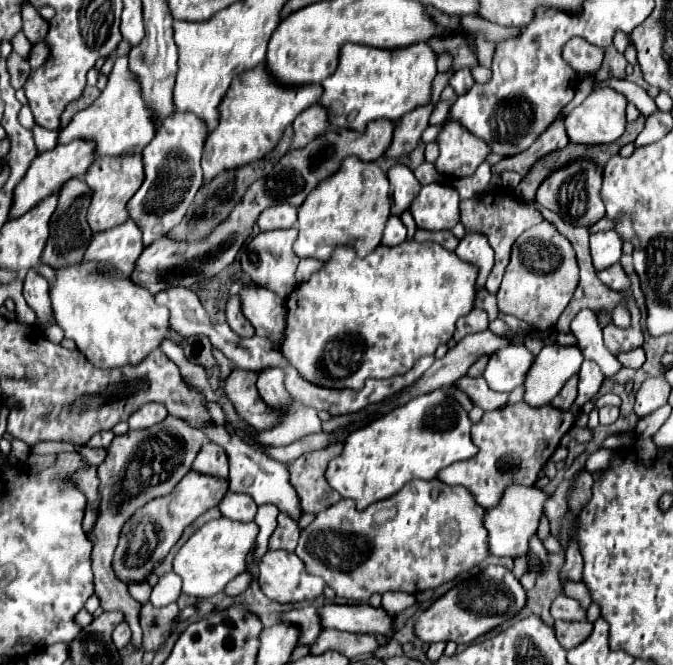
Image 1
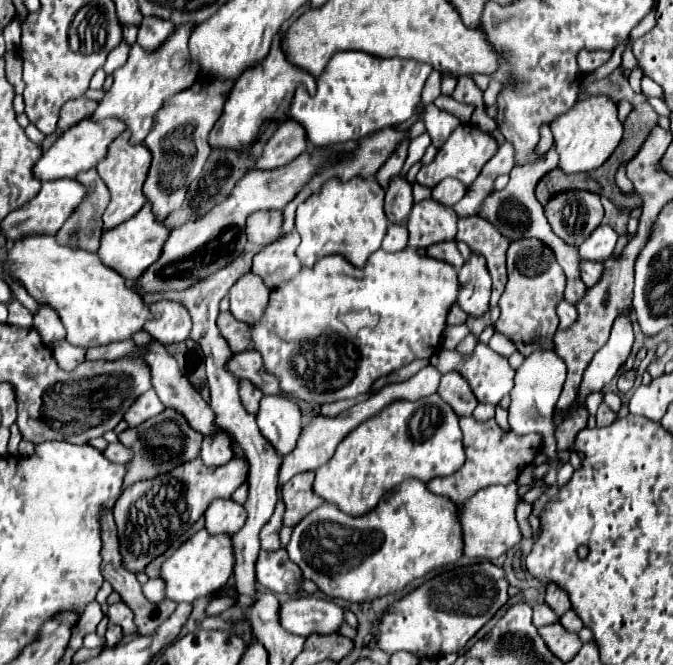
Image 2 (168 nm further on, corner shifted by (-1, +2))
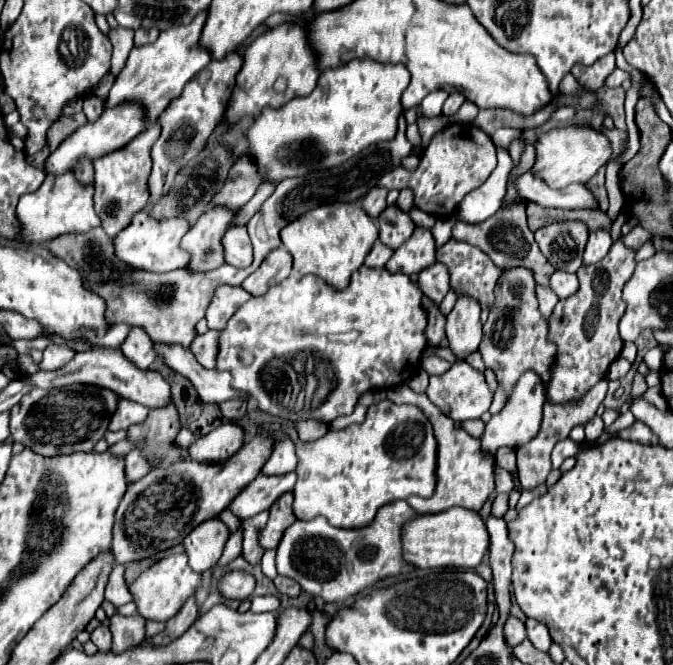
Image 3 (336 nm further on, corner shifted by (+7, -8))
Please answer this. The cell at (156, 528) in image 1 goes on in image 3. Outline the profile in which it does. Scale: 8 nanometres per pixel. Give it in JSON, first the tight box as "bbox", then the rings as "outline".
{"bbox":[112,435,272,565],"outline":[[[256,435],[224,463],[212,465],[184,459],[170,465],[168,469],[154,469],[142,479],[130,483],[116,511],[116,523],[112,531],[112,553],[116,563],[128,565],[142,561],[158,551],[182,543],[196,525],[218,517],[228,507],[228,503],[236,499],[246,483],[250,483],[260,473],[270,453],[272,441],[264,439],[264,435]]]}

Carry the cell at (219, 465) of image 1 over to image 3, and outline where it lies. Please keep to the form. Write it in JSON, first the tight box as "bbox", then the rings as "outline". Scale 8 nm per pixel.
{"bbox":[188,425,244,463],"outline":[[[220,425],[188,447],[188,459],[198,463],[222,463],[242,447],[242,437],[244,431],[238,425]]]}

